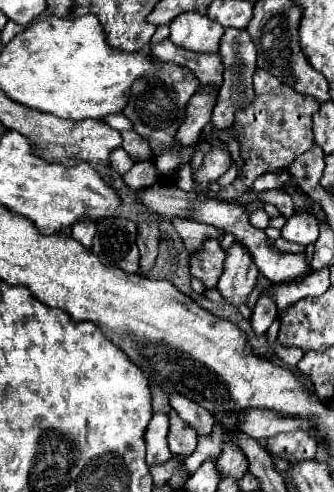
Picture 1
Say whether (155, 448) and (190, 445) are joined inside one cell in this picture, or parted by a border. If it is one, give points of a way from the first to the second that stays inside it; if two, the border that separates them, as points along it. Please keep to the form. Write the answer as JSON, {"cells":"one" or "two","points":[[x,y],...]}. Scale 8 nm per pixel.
{"cells":"two","points":[[167,414],[167,416],[169,417],[169,431],[167,434],[167,442],[171,454]]}

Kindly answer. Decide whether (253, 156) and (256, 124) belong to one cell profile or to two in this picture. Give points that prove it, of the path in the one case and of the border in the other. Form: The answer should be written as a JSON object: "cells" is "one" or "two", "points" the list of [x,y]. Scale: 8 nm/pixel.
{"cells":"one","points":[[256,140]]}

